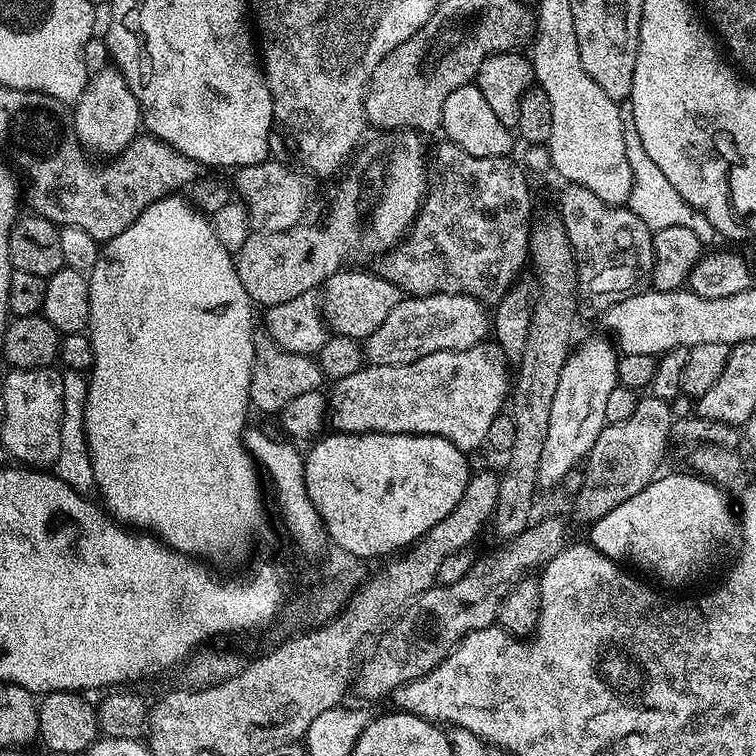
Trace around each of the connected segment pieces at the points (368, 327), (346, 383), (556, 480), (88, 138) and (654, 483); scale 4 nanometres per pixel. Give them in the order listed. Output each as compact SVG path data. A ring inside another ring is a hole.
M341 270L333 274L322 286L324 322L335 335L349 336L363 342L368 339L370 334L374 334L374 330L378 330L378 326L382 326L382 322L386 322L390 310L394 310L394 306L398 306L401 298L400 288L394 286L394 282L379 276L374 270Z
M481 342L470 346L466 350L458 350L457 352L435 352L434 354L426 354L426 358L418 358L409 364L368 364L358 369L354 374L335 381L331 385L332 396L330 392L330 424L335 431L338 432L385 432L386 434L414 434L415 436L441 436L450 442L454 442L454 446L458 446L458 450L462 450L465 454L472 454L476 447L481 447L486 438L486 430L490 430L490 422L494 422L494 418L499 416L505 407L506 401L510 396L510 361L504 356L504 351L497 346L495 342Z
M592 336L579 348L580 345L562 366L562 378L558 378L558 391L554 393L554 403L550 405L550 427L546 430L546 447L542 449L542 462L538 462L536 478L541 489L562 483L568 471L587 457L606 424L606 401L610 390L618 387L618 352L613 341Z
M109 66L89 75L88 85L72 108L72 127L89 153L100 158L115 158L135 136L141 135L140 103L119 68Z
M695 471L666 472L657 475L641 492L634 494L634 498L626 498L622 506L614 506L610 514L598 518L590 528L590 543L599 552L606 554L606 558L631 566L633 569L641 568L636 569L641 573L649 572L653 576L653 581L684 584L731 536L733 539L737 535L738 516L734 511L733 501L731 504L724 497L725 489L721 485L713 484L711 480Z

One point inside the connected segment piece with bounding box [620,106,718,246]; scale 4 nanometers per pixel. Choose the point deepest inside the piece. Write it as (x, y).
(651, 197)

